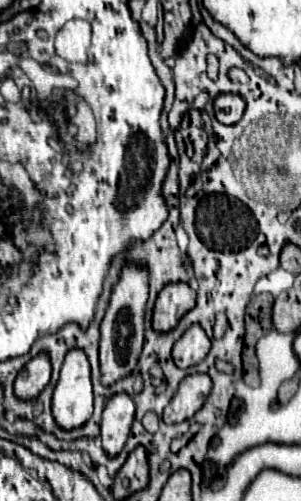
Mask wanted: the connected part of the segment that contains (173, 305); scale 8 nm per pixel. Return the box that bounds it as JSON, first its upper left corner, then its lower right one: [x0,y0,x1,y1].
[152,283,196,331]

